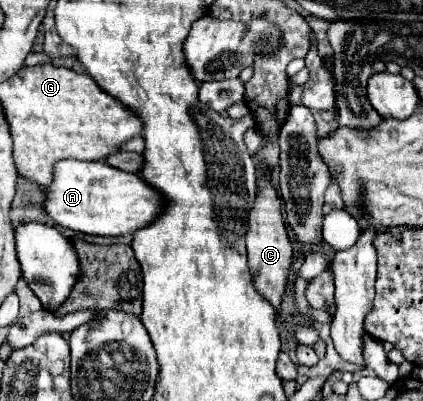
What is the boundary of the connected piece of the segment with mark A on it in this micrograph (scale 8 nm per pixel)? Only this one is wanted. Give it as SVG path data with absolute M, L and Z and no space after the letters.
M59 160L53 166L53 182L45 188L43 208L63 228L95 236L123 236L155 220L163 208L163 198L139 174L123 172L103 162Z

